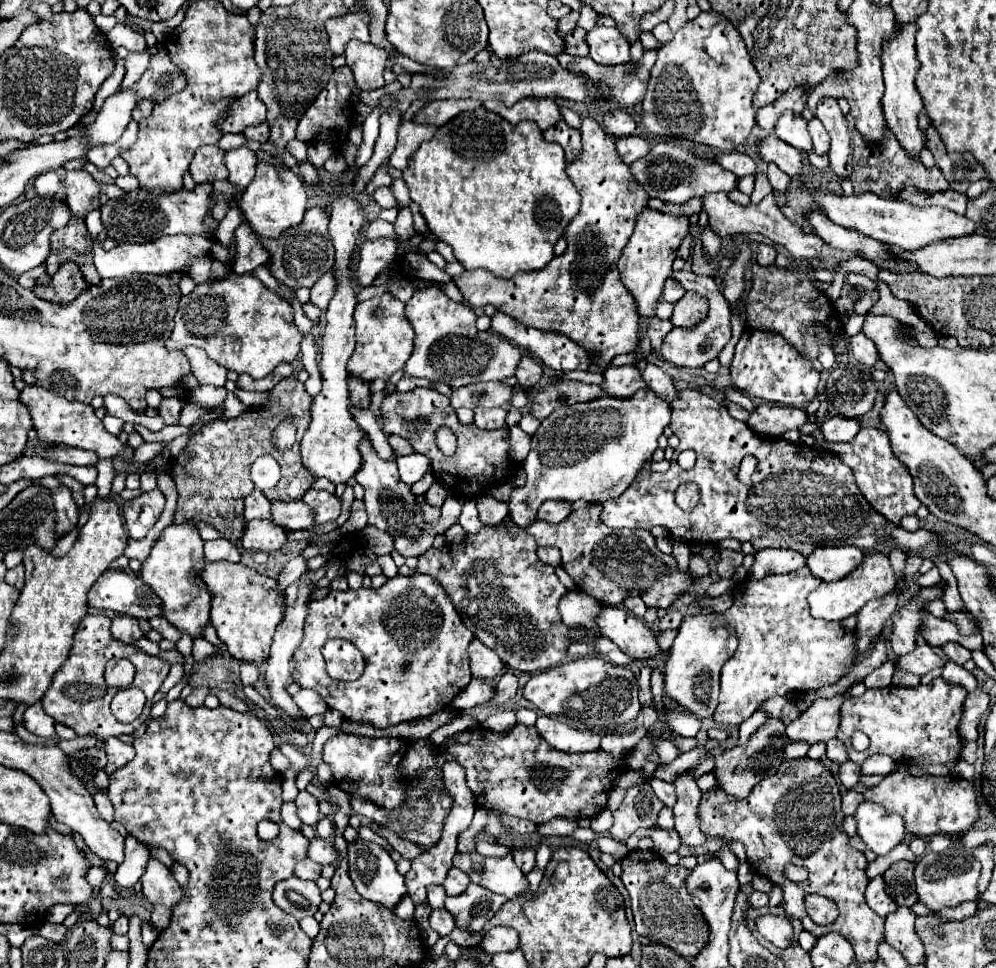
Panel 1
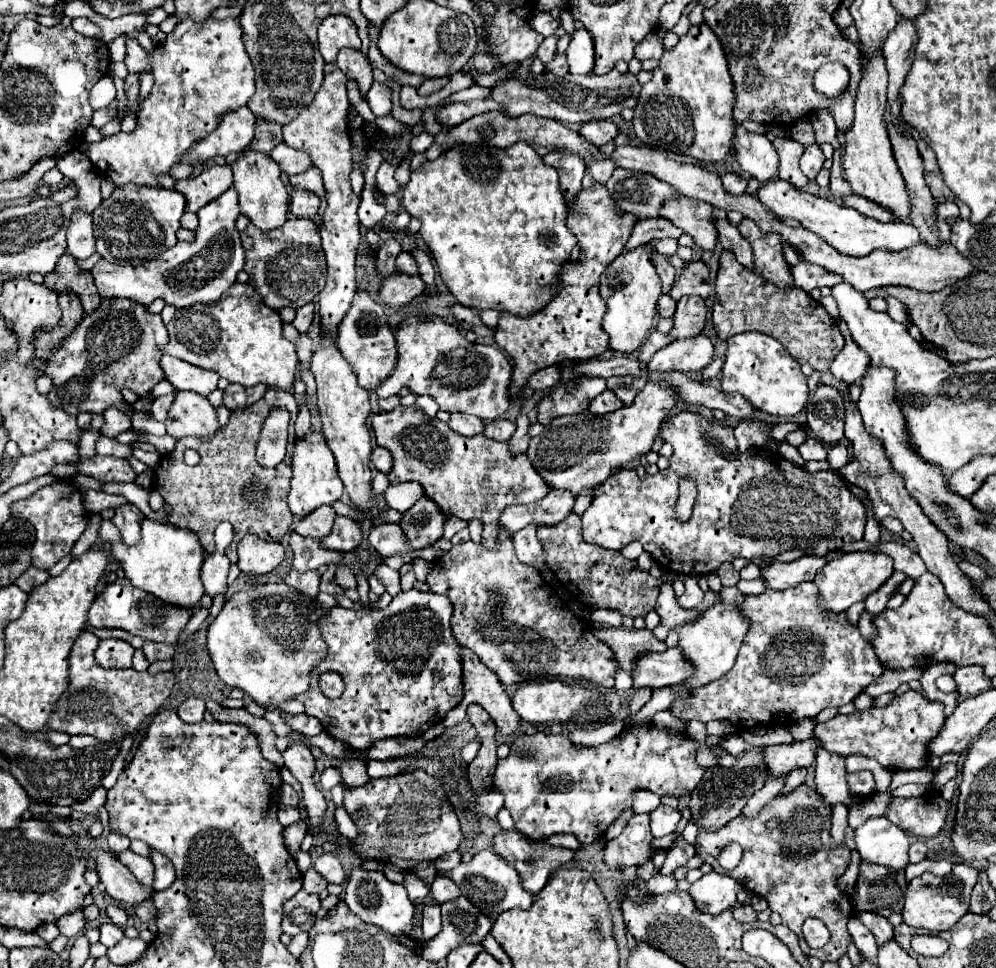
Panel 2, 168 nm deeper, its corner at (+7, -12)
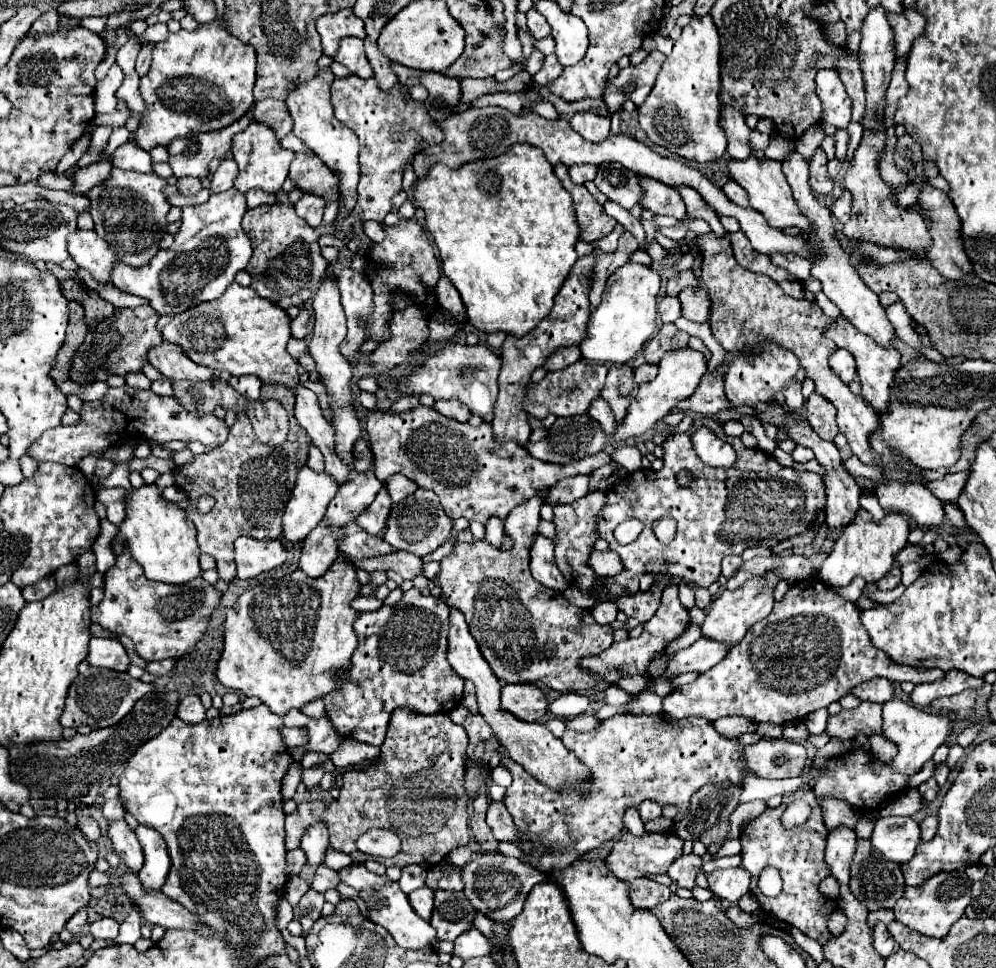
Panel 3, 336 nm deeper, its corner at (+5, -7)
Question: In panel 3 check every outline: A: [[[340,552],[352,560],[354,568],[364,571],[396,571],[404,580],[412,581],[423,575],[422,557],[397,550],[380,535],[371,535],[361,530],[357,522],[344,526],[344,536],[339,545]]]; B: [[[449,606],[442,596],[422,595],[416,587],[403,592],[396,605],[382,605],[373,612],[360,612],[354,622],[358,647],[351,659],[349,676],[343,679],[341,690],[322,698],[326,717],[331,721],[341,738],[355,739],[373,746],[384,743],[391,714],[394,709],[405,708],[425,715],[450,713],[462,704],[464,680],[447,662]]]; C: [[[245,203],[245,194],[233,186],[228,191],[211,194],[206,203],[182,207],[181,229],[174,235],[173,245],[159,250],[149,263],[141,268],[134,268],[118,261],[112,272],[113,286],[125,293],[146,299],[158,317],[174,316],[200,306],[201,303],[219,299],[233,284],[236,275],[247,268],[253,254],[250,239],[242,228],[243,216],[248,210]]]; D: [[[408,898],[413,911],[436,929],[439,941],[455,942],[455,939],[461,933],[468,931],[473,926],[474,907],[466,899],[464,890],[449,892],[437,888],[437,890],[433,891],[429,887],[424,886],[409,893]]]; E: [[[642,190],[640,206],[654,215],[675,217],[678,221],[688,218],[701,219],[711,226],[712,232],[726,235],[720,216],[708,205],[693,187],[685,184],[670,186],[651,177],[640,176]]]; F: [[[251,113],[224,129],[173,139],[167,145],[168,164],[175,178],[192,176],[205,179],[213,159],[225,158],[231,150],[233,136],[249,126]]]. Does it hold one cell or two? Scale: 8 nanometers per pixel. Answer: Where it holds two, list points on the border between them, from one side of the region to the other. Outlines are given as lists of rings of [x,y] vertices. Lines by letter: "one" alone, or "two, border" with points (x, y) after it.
A: two, border (397, 550), (379, 557), (364, 558), (361, 561), (352, 560)
B: one
C: one
D: two, border (434, 891), (432, 906), (429, 921)
E: two, border (674, 186), (673, 189), (679, 195), (688, 217)
F: one

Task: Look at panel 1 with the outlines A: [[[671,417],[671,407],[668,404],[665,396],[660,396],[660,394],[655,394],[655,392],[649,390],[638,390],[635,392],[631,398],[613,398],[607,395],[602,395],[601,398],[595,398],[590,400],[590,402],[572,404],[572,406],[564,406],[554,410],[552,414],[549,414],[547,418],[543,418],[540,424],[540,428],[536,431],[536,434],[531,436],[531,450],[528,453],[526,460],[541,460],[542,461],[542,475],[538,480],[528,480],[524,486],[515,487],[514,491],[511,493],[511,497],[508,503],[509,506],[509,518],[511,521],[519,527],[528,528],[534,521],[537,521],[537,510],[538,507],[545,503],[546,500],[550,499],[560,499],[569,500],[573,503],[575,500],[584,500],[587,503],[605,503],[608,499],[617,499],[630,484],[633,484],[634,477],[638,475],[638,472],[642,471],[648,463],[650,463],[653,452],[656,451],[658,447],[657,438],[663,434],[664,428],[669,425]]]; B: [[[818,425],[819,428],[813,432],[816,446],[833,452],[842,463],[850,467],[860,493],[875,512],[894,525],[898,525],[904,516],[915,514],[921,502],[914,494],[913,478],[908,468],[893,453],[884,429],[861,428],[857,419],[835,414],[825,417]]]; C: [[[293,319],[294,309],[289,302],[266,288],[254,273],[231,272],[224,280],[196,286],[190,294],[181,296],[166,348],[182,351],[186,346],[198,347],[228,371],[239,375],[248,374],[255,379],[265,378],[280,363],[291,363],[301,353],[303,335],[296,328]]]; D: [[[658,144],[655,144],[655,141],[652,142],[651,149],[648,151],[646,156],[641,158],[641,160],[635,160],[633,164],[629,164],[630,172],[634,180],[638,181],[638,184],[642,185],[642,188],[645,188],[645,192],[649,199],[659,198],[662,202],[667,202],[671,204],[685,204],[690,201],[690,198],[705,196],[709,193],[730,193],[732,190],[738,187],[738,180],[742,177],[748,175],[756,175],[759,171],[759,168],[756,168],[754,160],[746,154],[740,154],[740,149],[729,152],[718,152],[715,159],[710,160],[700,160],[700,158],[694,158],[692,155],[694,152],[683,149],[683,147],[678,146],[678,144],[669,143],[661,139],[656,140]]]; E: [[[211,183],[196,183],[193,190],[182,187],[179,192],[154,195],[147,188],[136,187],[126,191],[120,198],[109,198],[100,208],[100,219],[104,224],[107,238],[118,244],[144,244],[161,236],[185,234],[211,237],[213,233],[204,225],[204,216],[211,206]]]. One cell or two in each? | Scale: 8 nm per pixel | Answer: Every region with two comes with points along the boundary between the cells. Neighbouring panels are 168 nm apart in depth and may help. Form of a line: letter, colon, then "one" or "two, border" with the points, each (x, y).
A: one
B: two, border (819, 428), (820, 434), (830, 442), (849, 441), (861, 428)
C: one
D: two, border (714, 159), (725, 169), (731, 171), (738, 179)
E: one

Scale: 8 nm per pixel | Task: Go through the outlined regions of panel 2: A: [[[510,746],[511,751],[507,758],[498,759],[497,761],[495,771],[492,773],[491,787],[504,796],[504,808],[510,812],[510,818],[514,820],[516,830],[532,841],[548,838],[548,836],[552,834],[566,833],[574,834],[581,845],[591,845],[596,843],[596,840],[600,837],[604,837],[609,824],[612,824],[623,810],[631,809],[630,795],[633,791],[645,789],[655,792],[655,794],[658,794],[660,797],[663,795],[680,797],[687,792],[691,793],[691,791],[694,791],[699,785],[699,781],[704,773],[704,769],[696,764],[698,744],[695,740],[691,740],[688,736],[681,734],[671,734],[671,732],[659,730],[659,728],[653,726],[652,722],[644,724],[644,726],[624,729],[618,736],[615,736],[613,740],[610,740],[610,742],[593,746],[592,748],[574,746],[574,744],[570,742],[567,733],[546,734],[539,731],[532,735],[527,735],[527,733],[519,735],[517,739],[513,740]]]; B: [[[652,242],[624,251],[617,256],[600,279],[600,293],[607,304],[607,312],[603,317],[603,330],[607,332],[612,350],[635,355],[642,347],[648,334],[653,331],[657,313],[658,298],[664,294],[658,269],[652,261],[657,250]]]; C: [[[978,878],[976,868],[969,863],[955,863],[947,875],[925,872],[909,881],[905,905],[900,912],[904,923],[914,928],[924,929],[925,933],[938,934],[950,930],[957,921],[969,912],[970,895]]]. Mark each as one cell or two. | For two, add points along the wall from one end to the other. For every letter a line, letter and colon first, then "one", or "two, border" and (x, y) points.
A: one
B: one
C: one

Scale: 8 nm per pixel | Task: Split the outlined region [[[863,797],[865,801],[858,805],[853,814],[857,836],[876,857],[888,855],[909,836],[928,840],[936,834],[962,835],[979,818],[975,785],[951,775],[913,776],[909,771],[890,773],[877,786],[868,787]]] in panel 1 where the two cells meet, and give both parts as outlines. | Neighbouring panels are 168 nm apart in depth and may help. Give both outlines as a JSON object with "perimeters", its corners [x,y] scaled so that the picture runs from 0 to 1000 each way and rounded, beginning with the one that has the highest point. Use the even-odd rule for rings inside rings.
{"perimeters":[[[[899,798],[889,801],[881,812],[866,819],[868,827],[879,829],[890,838],[906,843],[912,864],[934,867],[940,862],[962,864],[977,854],[982,847],[983,832],[981,817],[977,809],[955,801],[917,802],[912,798]]],[[[864,829],[856,843],[860,850],[860,864],[880,885],[892,883],[913,866],[906,843],[890,838],[879,829]]]]}

